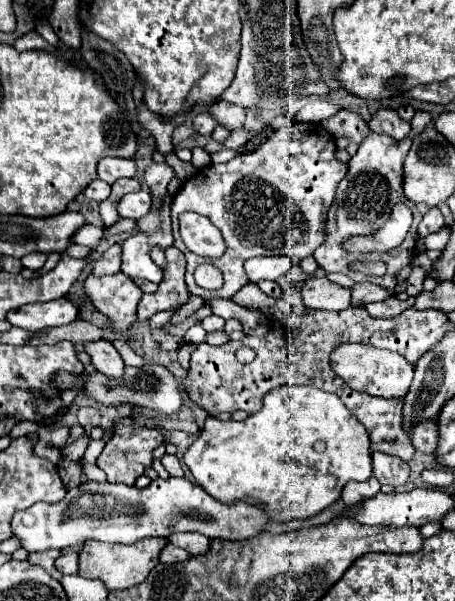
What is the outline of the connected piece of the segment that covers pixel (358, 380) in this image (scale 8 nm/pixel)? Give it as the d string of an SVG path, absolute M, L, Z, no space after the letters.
M342 343L338 345L332 355L330 355L330 365L332 371L346 381L346 385L350 385L356 391L364 391L368 395L378 395L378 397L404 397L410 383L412 383L412 375L414 369L412 365L408 365L404 361L402 355L394 353L394 351L384 351L384 349L376 349L364 343Z

